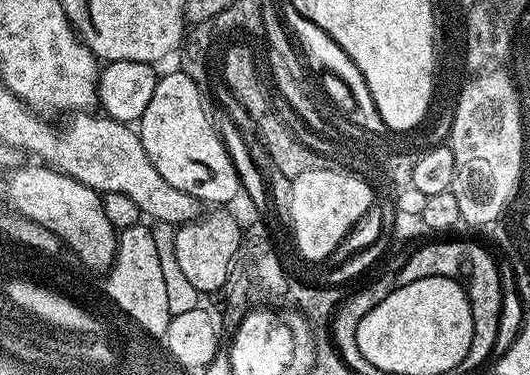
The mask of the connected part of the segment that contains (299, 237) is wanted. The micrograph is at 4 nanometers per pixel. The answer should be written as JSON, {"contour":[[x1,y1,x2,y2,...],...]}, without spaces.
{"contour":[[332,166,325,170,309,170,305,174,292,179,292,197,285,205,285,212,291,215,291,232,295,235,295,244,299,247,299,252,307,260,324,260,326,261,331,255,331,251,349,234,349,230,369,210,373,203,371,197,372,185,361,178,353,178,350,170,340,170]]}

